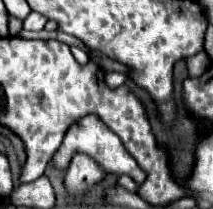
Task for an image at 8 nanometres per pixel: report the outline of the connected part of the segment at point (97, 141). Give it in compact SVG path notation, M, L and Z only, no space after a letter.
M93 114L87 116L87 118L81 118L77 124L73 124L73 126L69 128L69 134L65 136L63 144L61 144L59 150L53 154L53 166L59 168L59 170L65 170L65 168L69 166L73 154L77 154L77 152L89 154L99 166L103 166L103 168L105 168L107 172L111 172L111 174L117 174L117 176L127 174L127 176L131 176L137 186L141 186L141 182L145 180L145 172L137 166L135 158L125 150L125 146L123 146L123 142L119 140L119 136L117 136L115 132L111 132L111 130L109 130L97 116L93 116Z

